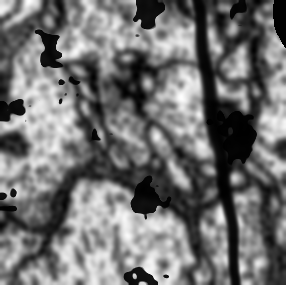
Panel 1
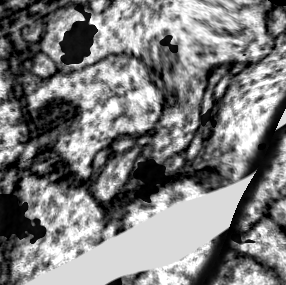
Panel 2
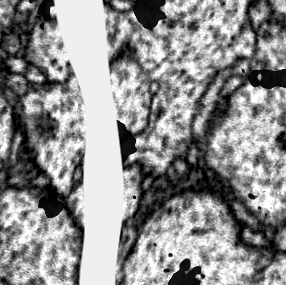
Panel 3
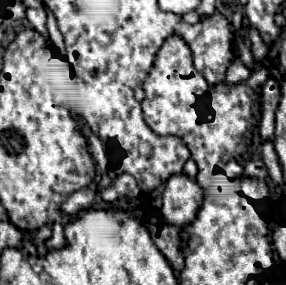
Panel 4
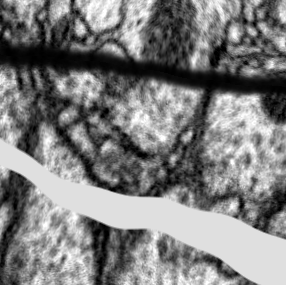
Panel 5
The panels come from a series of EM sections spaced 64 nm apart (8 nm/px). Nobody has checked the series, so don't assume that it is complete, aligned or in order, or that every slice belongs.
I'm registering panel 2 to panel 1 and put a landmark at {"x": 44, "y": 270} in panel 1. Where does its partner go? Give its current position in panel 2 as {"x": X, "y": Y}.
{"x": 240, "y": 274}

